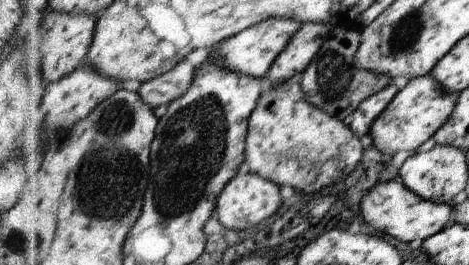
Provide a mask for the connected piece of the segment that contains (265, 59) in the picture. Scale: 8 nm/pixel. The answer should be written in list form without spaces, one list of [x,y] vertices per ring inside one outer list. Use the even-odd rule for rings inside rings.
[[[275,17],[262,23],[253,25],[237,36],[224,41],[216,49],[212,49],[210,58],[216,58],[225,66],[239,71],[242,75],[248,74],[263,78],[274,67],[282,51],[291,43],[294,35],[303,27],[300,20]]]

